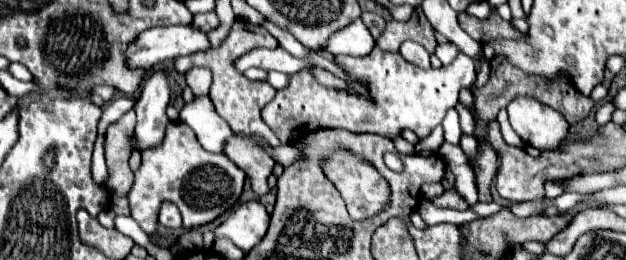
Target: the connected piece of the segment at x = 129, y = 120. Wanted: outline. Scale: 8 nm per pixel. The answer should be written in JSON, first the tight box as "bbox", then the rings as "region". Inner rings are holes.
{"bbox":[104,111,136,197],"region":[[[128,111],[118,123],[110,125],[106,131],[106,143],[104,143],[104,153],[106,153],[106,165],[110,173],[110,183],[119,185],[120,192],[109,192],[111,197],[123,197],[134,183],[132,169],[128,167],[128,159],[132,153],[130,147],[130,137],[134,131],[136,115],[134,111]]]}

